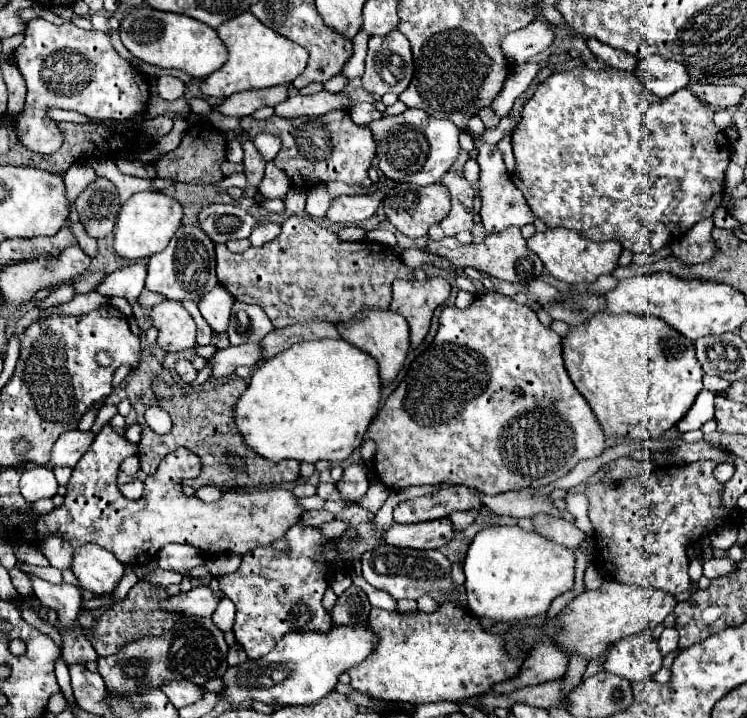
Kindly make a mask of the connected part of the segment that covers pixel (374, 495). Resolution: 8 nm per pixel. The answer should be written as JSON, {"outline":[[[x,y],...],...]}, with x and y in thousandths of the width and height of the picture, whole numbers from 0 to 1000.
{"outline":[[[501,664],[501,667],[495,670],[495,681],[493,681],[493,687],[490,687],[487,698],[485,698],[485,706],[495,709],[495,712],[506,712],[506,709],[514,703],[514,698],[519,695],[519,689],[522,689],[519,678],[511,675],[509,667]]]}

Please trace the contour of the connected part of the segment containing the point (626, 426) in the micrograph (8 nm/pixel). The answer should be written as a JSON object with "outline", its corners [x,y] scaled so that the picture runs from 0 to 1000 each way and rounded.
{"outline":[[[801,433],[779,453],[763,455],[752,478],[752,492],[768,539],[784,553],[811,609],[827,606],[841,614],[881,611],[921,575],[932,550],[940,545],[940,514],[929,494],[929,478],[881,442]]]}

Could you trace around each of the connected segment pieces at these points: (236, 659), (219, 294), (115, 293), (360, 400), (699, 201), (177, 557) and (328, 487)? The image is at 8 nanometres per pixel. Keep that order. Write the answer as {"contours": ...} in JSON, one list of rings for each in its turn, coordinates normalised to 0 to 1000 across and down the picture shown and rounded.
{"contours":[[[[319,896],[308,901],[308,907],[305,907],[305,926],[321,926],[321,923],[327,923],[329,918],[332,918],[332,915],[329,915],[327,904],[324,904]]],[[[289,397],[281,408],[276,408],[268,416],[265,430],[268,430],[270,442],[278,447],[278,453],[284,455],[284,461],[297,464],[305,455],[311,422],[313,422],[313,414],[297,397]]],[[[179,366],[150,377],[129,400],[129,405],[134,405],[142,414],[166,414],[169,419],[182,422],[193,403],[193,391],[195,391],[195,372],[187,366]]],[[[461,472],[404,475],[359,500],[340,517],[332,542],[316,564],[316,592],[332,623],[361,642],[396,639],[423,645],[434,639],[450,645],[461,642],[474,625],[482,623],[487,603],[509,567],[509,547],[509,514],[498,494]]],[[[768,93],[768,99],[744,99],[728,116],[720,118],[715,135],[701,146],[696,171],[685,185],[685,205],[691,219],[691,235],[685,241],[685,255],[701,269],[712,297],[723,302],[734,316],[758,316],[782,325],[782,330],[795,336],[827,333],[835,347],[846,352],[878,352],[892,338],[902,336],[908,327],[926,319],[929,311],[940,305],[950,305],[956,291],[964,286],[969,274],[969,238],[977,227],[977,196],[953,169],[956,155],[942,149],[934,135],[929,135],[921,124],[910,124],[897,135],[878,135],[862,124],[862,116],[851,107],[851,102],[814,96],[814,99],[793,99],[784,93]]],[[[222,759],[214,765],[212,770],[212,787],[222,795],[254,795],[257,790],[273,784],[273,776],[268,773],[268,767],[252,762],[252,759]]],[[[428,673],[426,675],[426,689],[431,692],[431,695],[436,695],[436,698],[442,698],[442,695],[455,695],[455,687],[452,687],[452,681],[450,681],[450,675],[447,673]]]]}

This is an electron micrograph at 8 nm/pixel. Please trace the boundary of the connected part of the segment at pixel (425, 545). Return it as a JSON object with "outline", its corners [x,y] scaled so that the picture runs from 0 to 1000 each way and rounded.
{"outline":[[[602,723],[594,726],[568,726],[552,731],[525,728],[514,742],[514,756],[525,762],[552,762],[552,765],[586,765],[608,748]]]}

